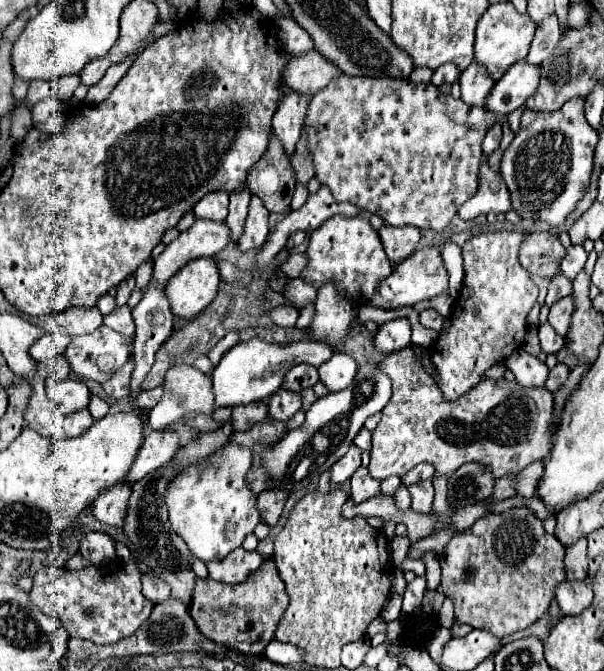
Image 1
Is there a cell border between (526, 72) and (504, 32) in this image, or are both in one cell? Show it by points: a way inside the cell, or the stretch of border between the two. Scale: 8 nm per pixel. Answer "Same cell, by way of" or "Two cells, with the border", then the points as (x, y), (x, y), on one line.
Two cells, with the border (496, 82), (499, 82), (499, 79), (502, 79), (502, 76), (509, 70), (509, 67), (512, 67), (516, 62), (519, 62), (520, 60), (527, 58)

